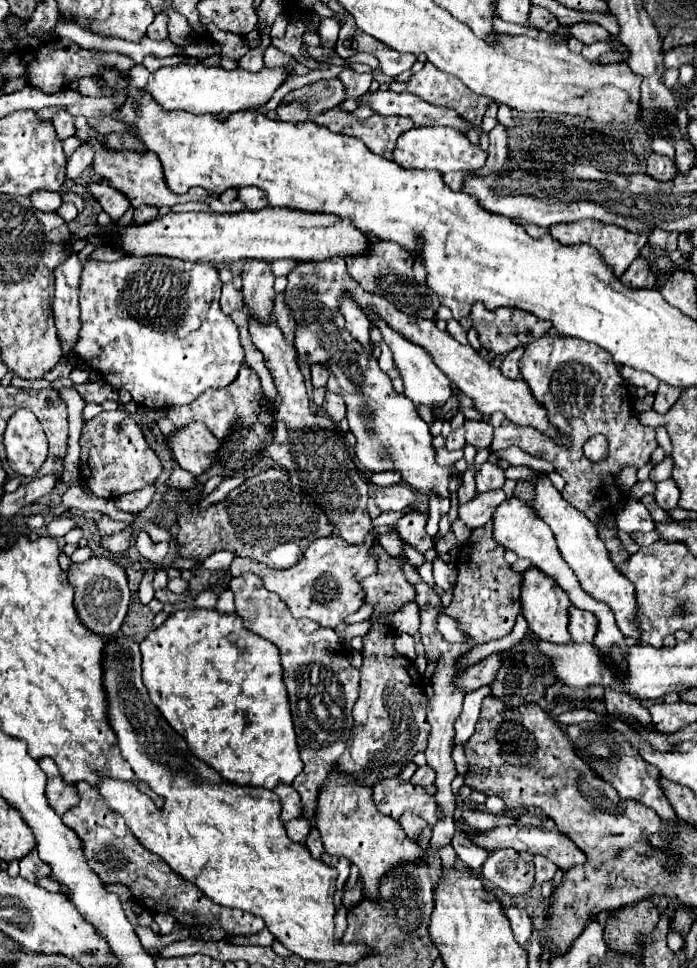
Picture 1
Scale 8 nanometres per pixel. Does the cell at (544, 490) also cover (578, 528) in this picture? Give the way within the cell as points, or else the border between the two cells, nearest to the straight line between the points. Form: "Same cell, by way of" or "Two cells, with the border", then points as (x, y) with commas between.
Same cell, by way of (558, 511)

